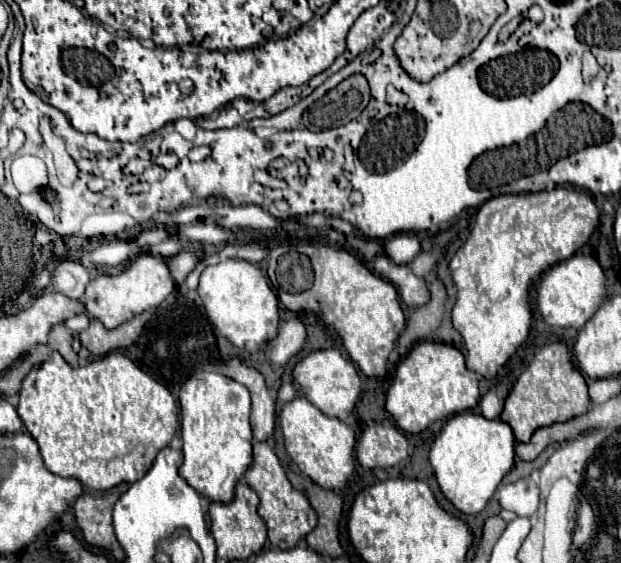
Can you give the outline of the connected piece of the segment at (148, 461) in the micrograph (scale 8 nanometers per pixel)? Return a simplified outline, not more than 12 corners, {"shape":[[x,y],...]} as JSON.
{"shape":[[52,353],[18,415],[48,471],[138,481],[178,429],[122,353]]}

